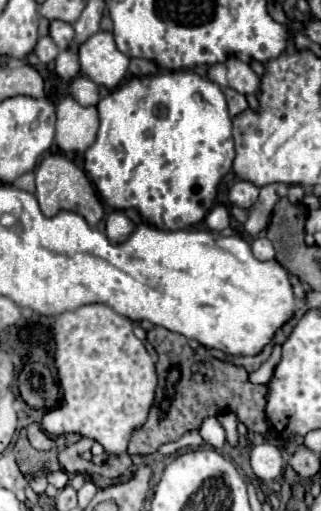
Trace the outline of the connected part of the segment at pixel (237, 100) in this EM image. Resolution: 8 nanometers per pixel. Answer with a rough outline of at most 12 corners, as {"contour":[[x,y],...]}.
{"contour":[[224,90],[230,116],[238,116],[248,110],[246,96]]}

